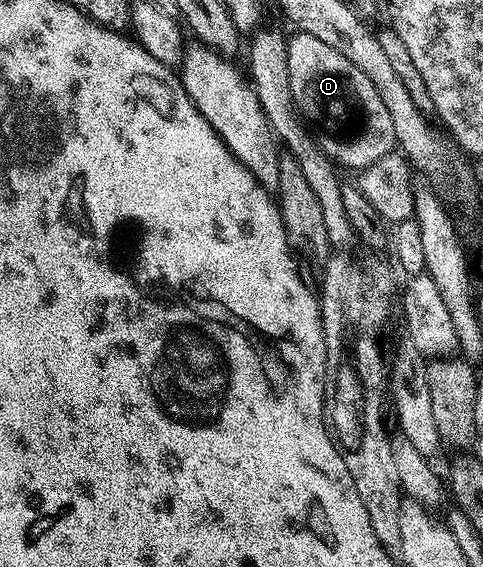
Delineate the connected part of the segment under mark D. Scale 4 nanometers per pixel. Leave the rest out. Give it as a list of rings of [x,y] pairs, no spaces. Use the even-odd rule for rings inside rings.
[[[297,31],[292,35],[296,36],[287,37],[290,90],[301,116],[316,120],[325,116],[332,123],[332,132],[318,136],[324,153],[341,169],[359,170],[393,151],[397,147],[394,125],[382,98],[378,98],[378,90],[374,90],[374,82],[350,58],[338,54],[314,34]]]

